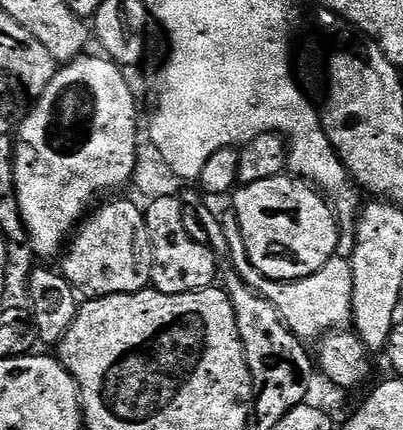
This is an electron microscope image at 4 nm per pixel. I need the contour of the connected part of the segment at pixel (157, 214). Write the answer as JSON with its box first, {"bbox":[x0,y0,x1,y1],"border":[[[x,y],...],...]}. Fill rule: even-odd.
{"bbox":[144,196,218,294],"border":[[[163,196],[150,201],[144,207],[145,223],[151,236],[153,249],[152,289],[164,294],[186,294],[196,290],[207,290],[217,278],[218,255],[203,242],[197,242],[183,228],[183,202],[177,196]]]}

